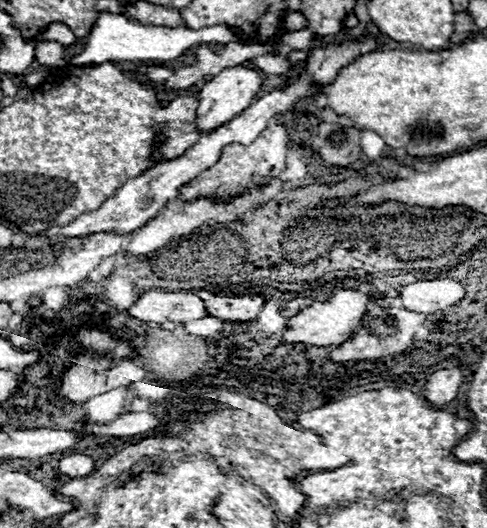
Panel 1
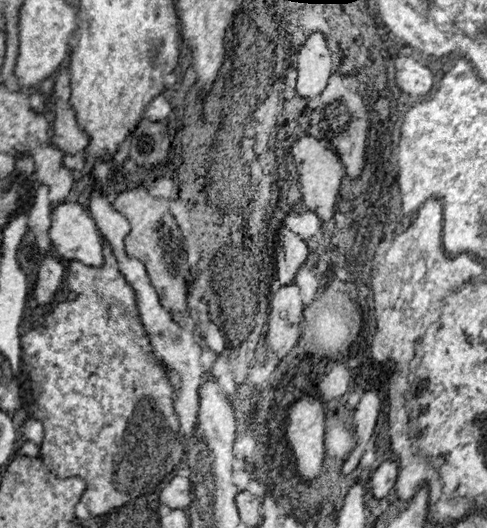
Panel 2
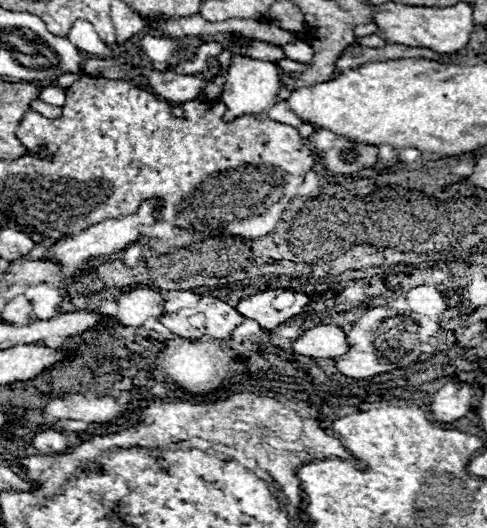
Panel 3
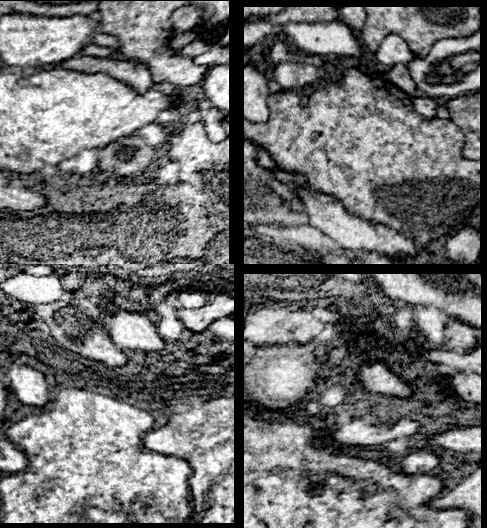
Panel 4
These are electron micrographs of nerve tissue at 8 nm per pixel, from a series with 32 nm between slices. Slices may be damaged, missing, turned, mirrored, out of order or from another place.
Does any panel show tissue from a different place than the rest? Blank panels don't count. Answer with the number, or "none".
none

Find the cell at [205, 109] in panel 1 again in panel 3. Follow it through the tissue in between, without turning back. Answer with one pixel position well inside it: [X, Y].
[252, 86]

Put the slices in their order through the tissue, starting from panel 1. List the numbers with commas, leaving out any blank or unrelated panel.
1, 2, 4, 3

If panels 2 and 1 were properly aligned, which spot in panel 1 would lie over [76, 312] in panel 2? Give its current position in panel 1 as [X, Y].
[146, 109]

